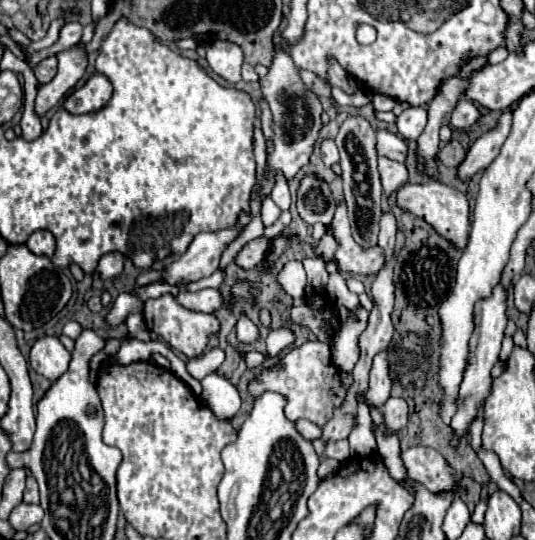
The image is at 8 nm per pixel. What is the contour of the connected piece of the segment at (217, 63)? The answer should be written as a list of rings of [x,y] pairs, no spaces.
[[[214,41],[206,45],[206,61],[214,73],[230,83],[240,81],[240,67],[244,63],[242,49],[230,41]]]

